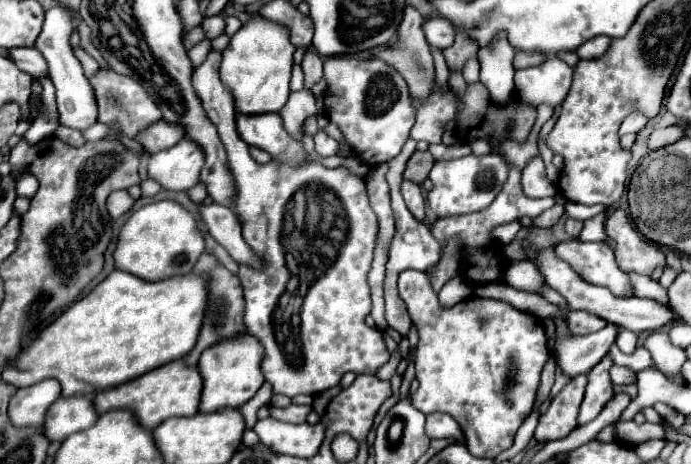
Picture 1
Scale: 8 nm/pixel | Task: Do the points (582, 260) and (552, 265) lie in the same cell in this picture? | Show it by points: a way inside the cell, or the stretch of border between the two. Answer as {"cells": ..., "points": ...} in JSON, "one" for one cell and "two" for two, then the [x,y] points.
{"cells":"two","points":[[555,248],[556,254],[563,261],[570,263],[570,266],[579,274],[579,277],[593,285],[609,288],[613,295],[622,298]]}

